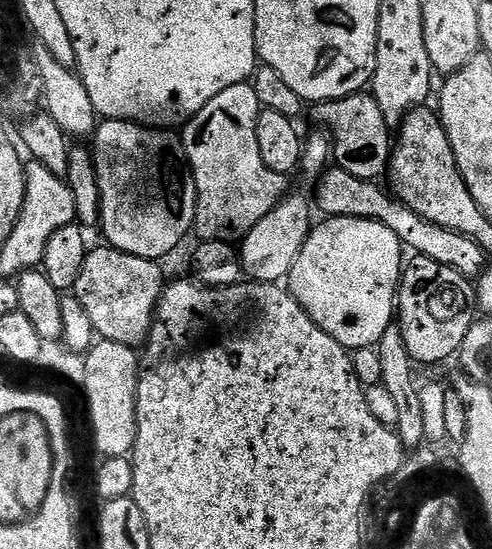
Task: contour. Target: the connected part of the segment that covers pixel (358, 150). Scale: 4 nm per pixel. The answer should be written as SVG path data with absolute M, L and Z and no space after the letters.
M370 91L355 92L340 100L329 100L326 104L318 105L314 111L316 118L324 124L320 125L331 137L333 160L338 167L366 180L378 181L388 175L393 132L385 122L385 114L381 114L381 106L377 106Z

